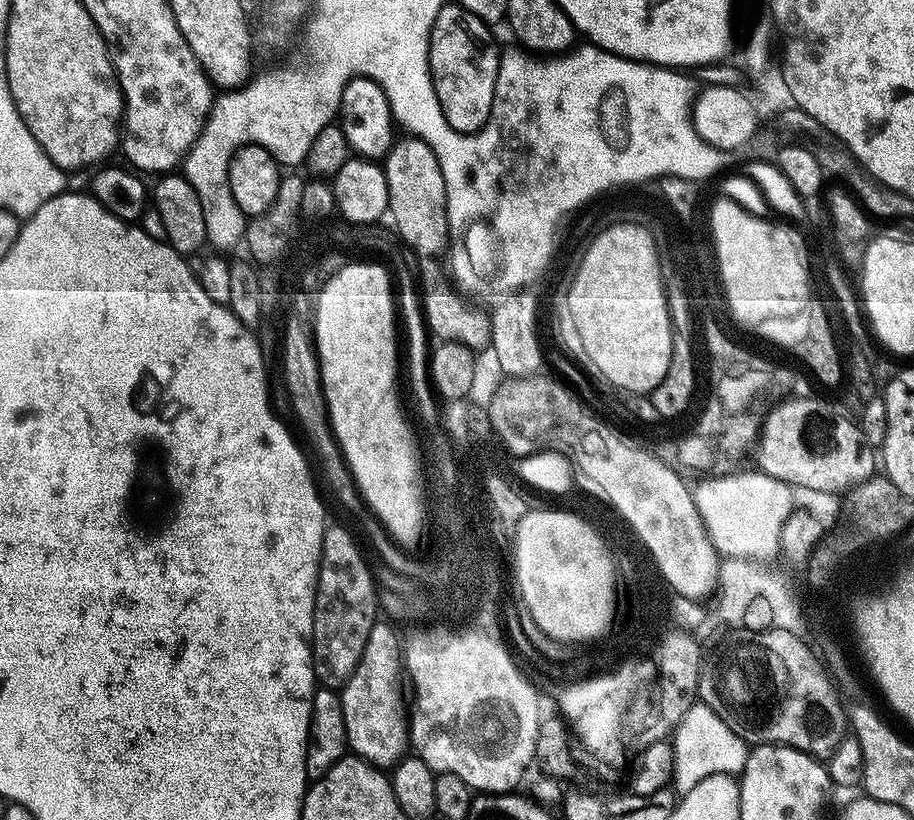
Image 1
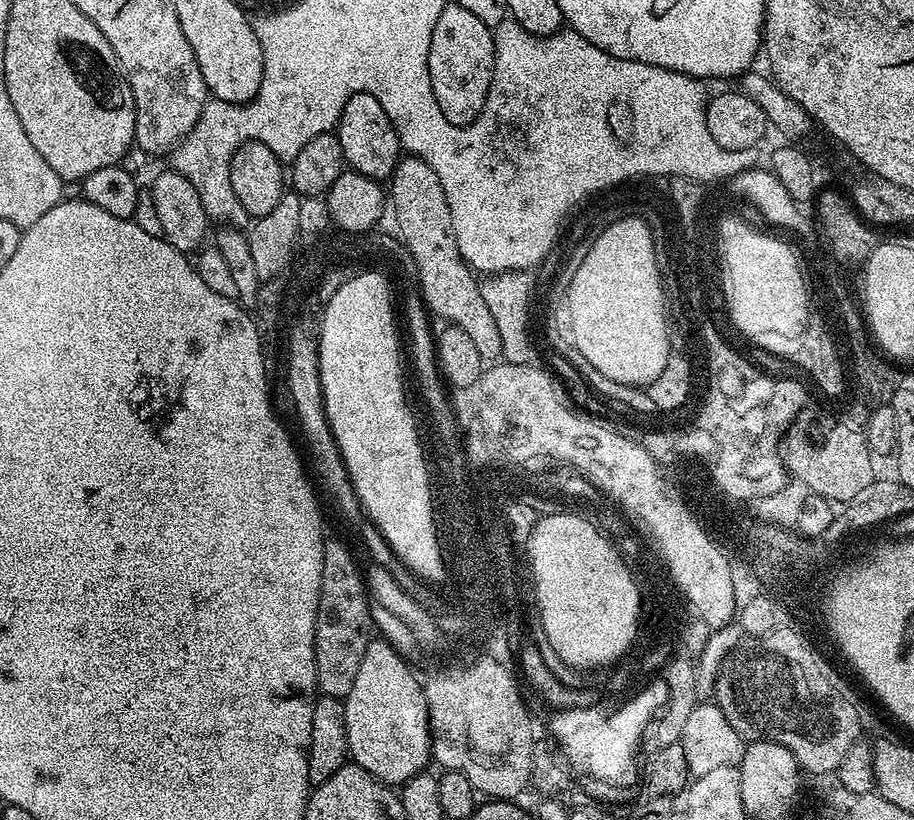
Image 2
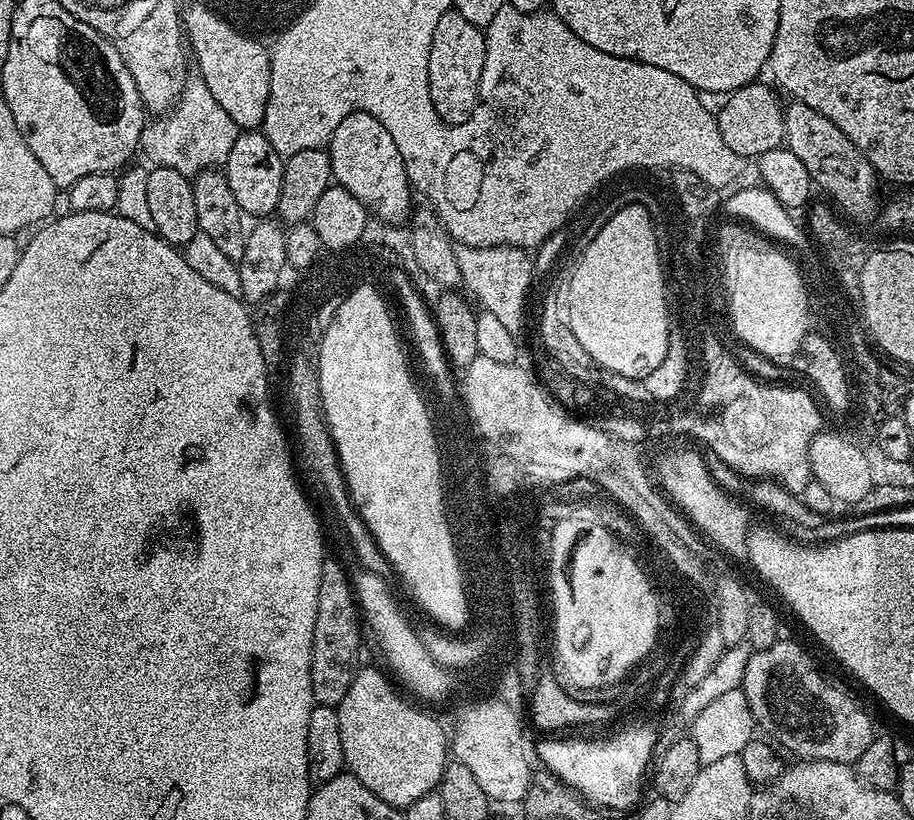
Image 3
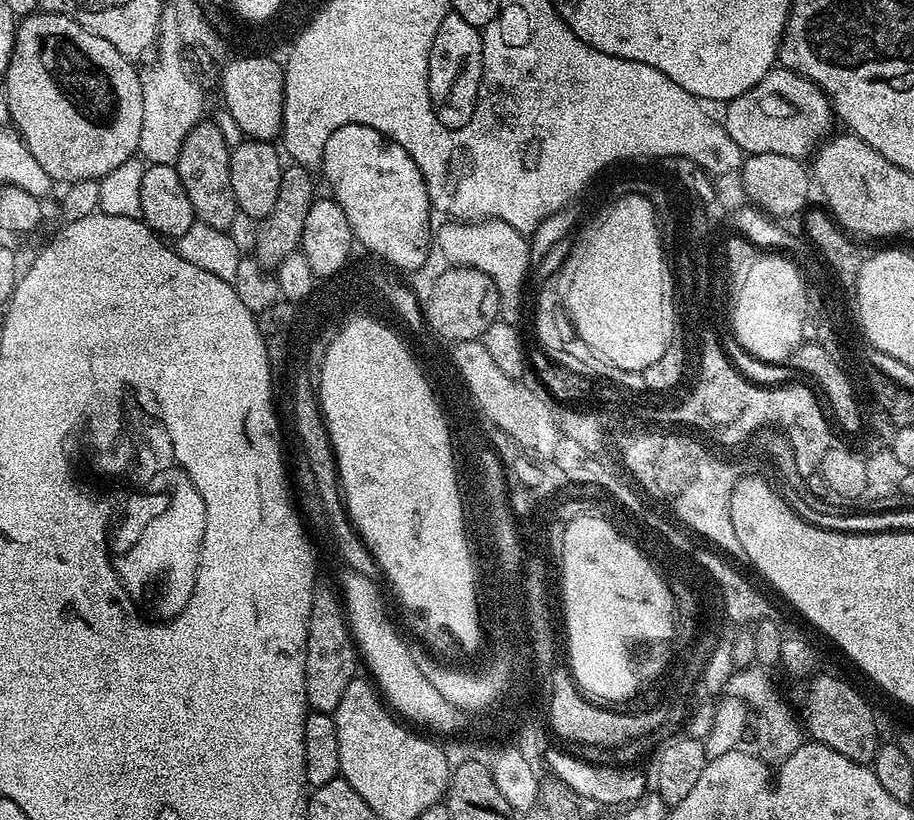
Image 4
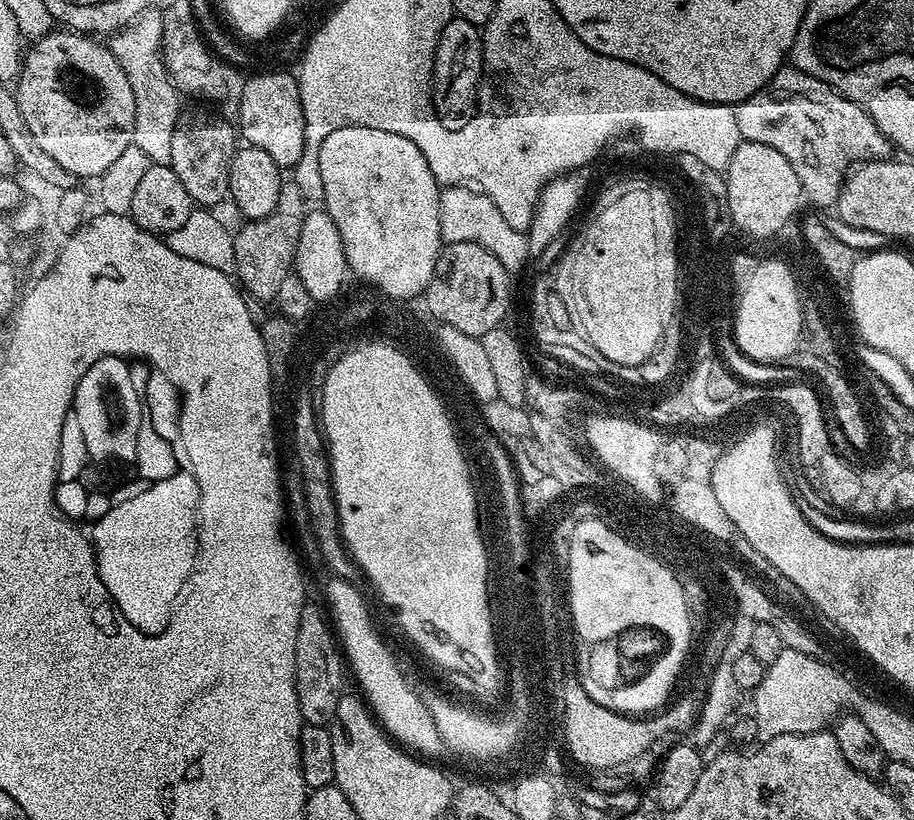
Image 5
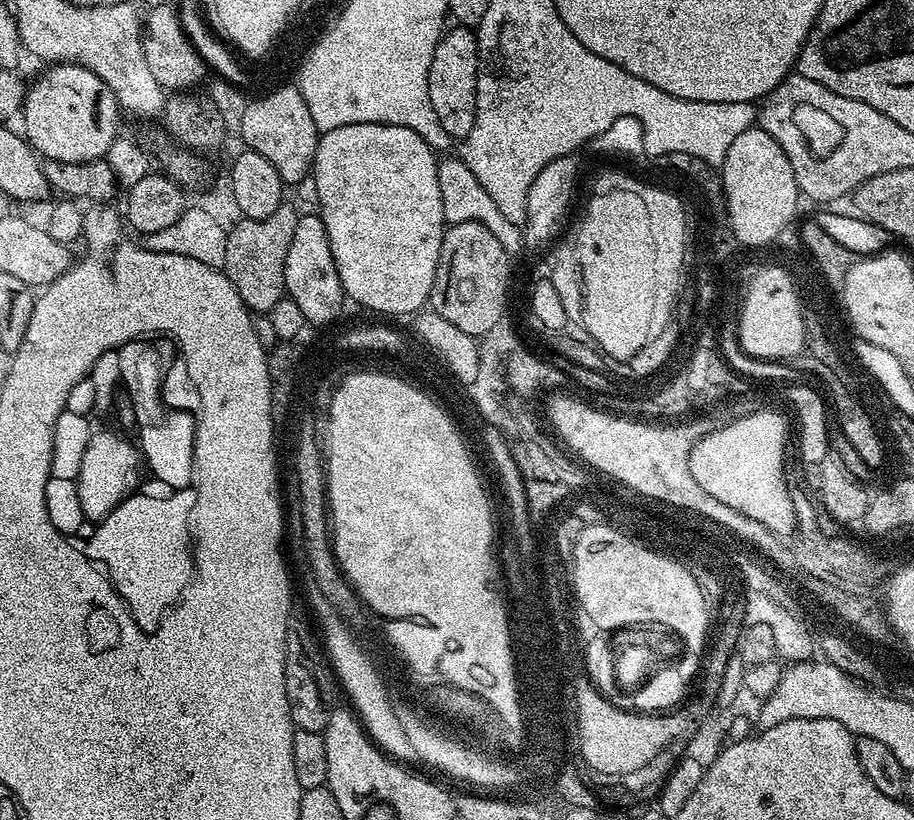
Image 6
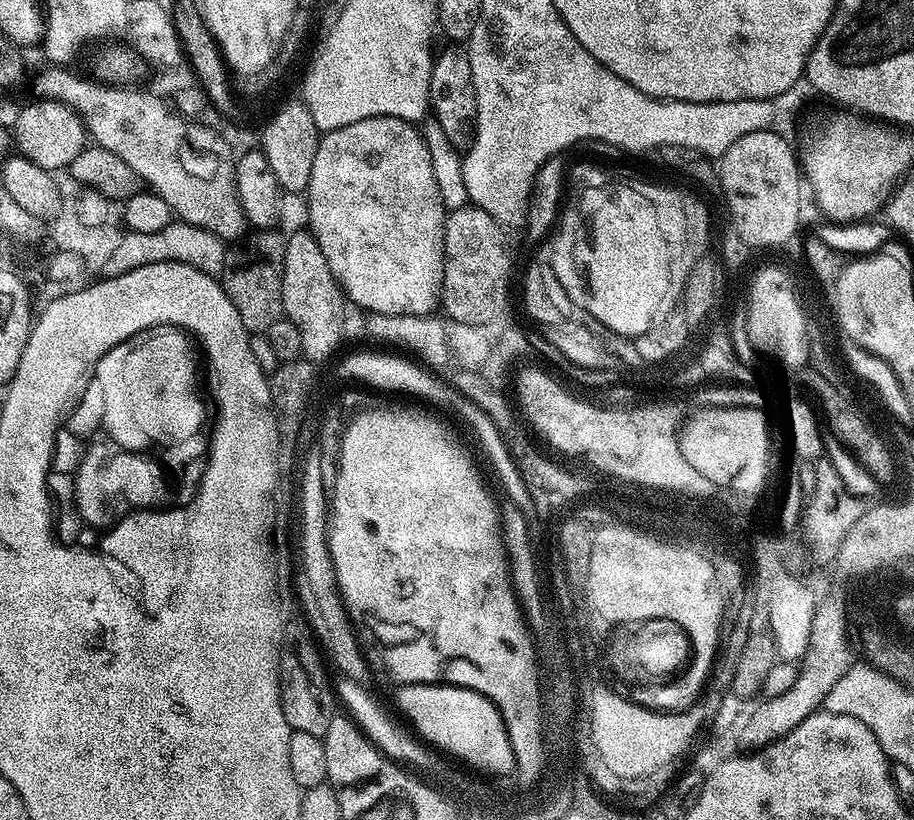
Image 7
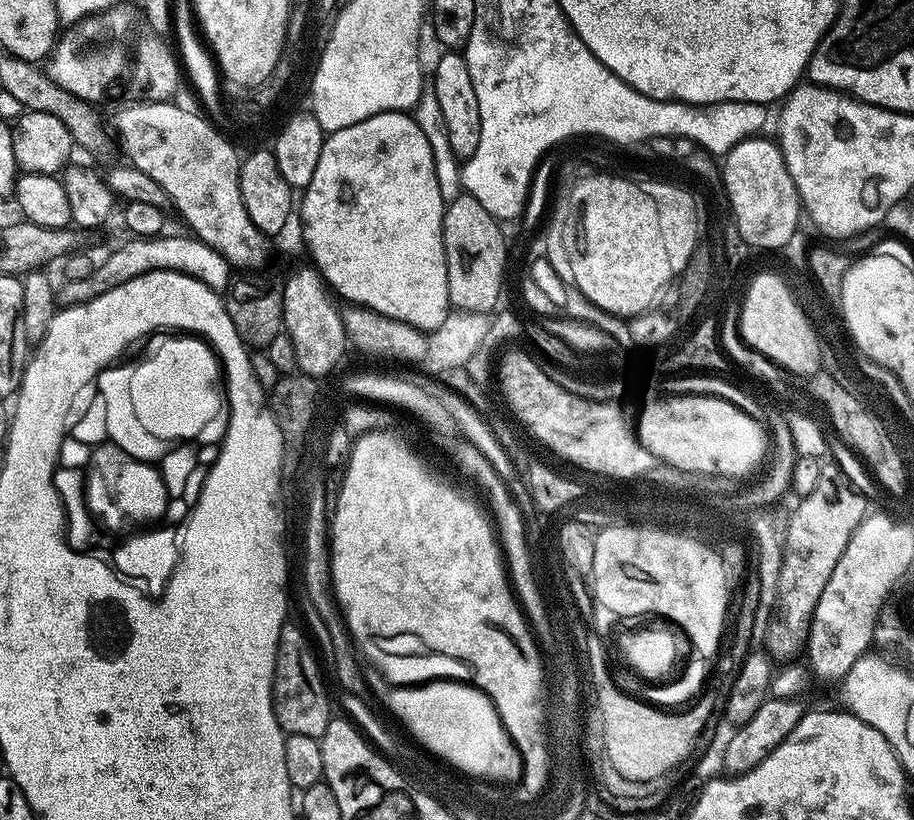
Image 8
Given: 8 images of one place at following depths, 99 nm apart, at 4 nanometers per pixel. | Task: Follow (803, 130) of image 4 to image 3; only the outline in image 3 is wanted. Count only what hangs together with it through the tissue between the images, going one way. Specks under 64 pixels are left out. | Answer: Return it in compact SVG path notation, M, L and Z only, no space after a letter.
M753 82L736 92L727 93L720 112L715 113L718 130L722 130L722 142L745 158L759 158L766 150L774 150L784 144L784 109L780 104L777 89L771 83Z

